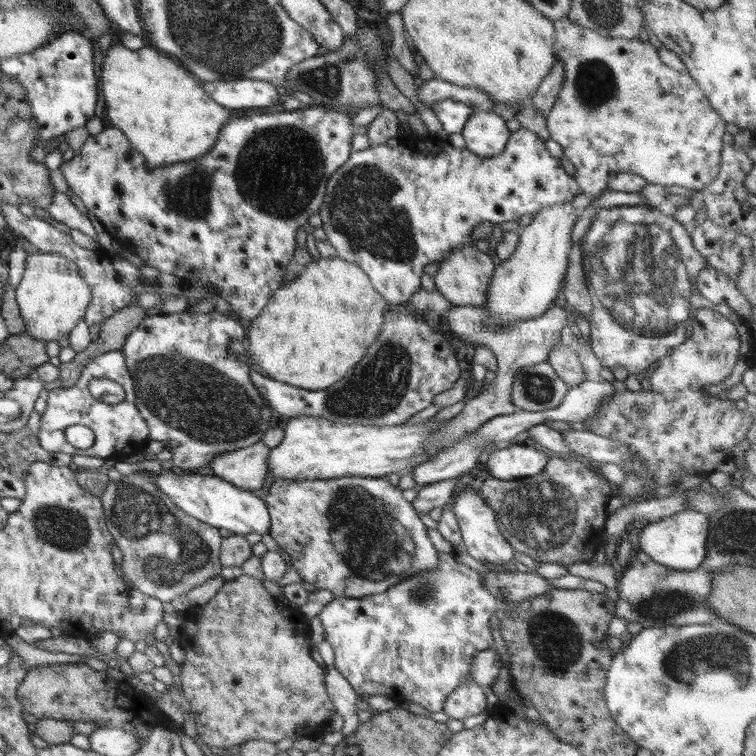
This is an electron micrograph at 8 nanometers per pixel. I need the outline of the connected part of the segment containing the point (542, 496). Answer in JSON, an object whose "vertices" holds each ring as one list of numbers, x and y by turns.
{"vertices":[[554,456,536,476,507,481,490,477,482,482,479,492,480,498,494,510,496,524,504,539,515,552,525,554,538,563,549,562,568,568,574,563,590,562,606,541,607,504,615,494,614,485,595,467,588,466,583,461]]}

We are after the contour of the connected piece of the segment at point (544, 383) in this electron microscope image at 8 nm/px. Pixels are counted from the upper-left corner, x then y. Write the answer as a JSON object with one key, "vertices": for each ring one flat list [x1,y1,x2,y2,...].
{"vertices":[[544,361,520,367,512,379,511,402,519,410,542,412,560,406,569,386]]}

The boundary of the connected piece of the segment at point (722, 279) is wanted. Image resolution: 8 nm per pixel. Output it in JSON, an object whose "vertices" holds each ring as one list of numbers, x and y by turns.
{"vertices":[[706,266,698,273,696,277,696,288,701,294,701,298,709,300,716,305,727,303,728,306,736,311,738,315,752,321,752,307,738,290,736,290,735,281,732,280,722,270,713,266]]}

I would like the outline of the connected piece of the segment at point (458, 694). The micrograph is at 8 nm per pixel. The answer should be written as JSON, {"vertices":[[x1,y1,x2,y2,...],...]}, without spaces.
{"vertices":[[472,680,460,684,446,700,442,710,448,718,464,720,469,716,476,716,487,710,487,698,483,687]]}

